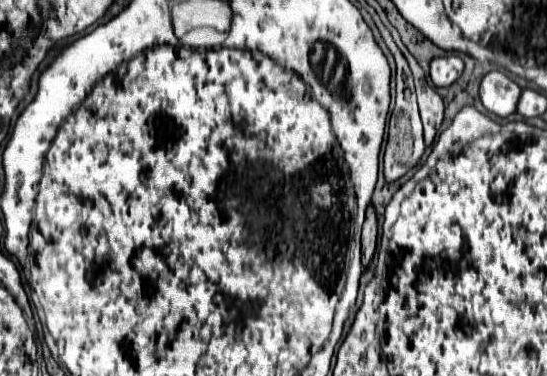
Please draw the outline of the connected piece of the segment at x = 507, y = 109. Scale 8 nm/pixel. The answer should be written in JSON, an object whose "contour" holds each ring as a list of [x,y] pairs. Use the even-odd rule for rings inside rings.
{"contour":[[[493,70],[481,80],[479,96],[489,112],[493,112],[499,118],[505,118],[515,112],[521,96],[521,88],[503,72]]]}

